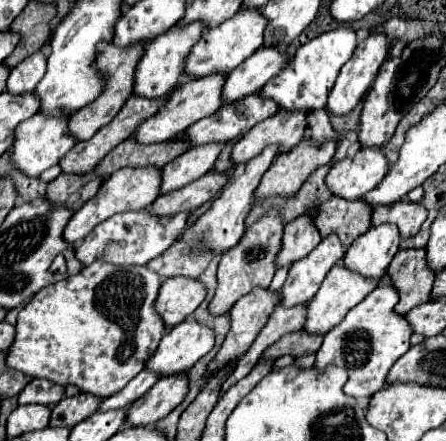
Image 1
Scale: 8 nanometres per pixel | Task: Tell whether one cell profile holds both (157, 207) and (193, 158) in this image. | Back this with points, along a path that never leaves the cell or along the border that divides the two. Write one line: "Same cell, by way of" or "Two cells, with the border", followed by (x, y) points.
Two cells, with the border (161, 194), (175, 191), (212, 170)

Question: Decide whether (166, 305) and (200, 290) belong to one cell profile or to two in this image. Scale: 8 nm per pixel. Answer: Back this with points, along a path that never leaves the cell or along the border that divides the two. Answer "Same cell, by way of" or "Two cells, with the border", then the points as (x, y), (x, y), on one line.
Same cell, by way of (183, 297)

